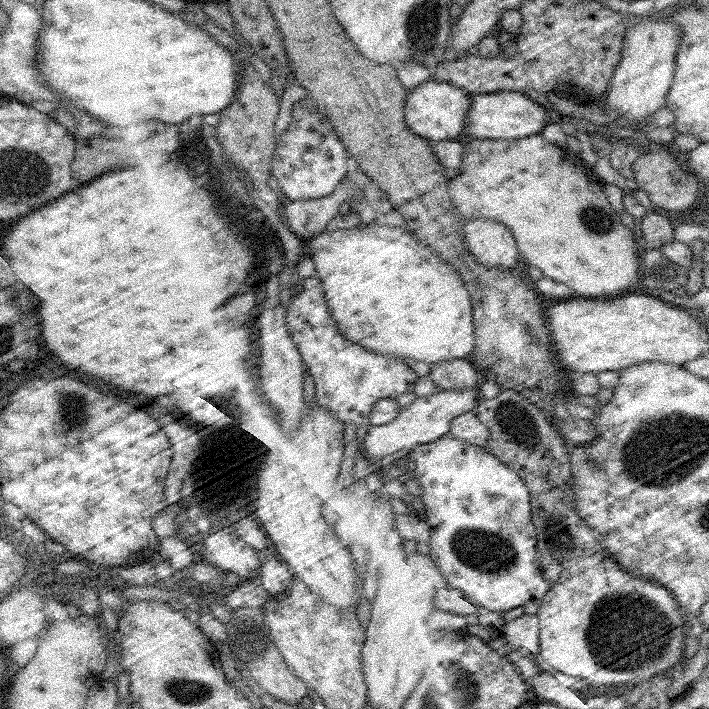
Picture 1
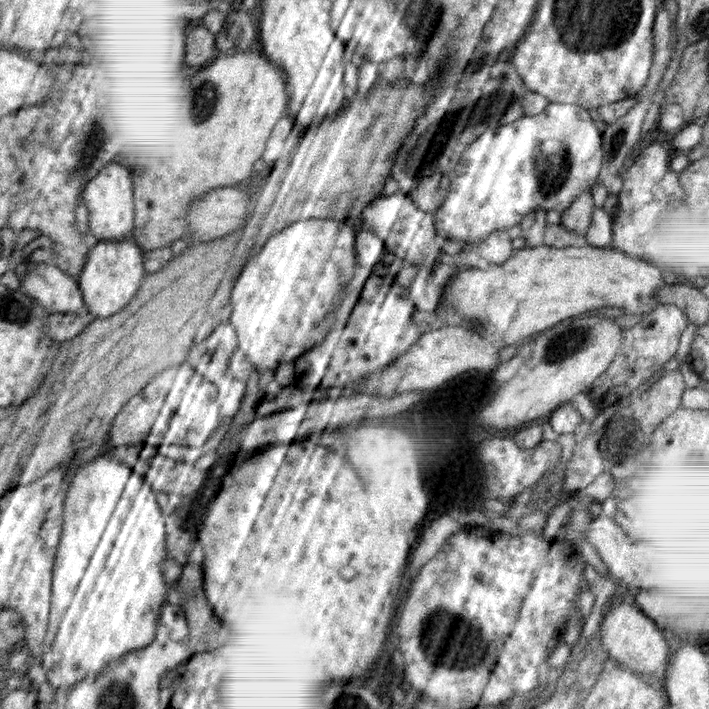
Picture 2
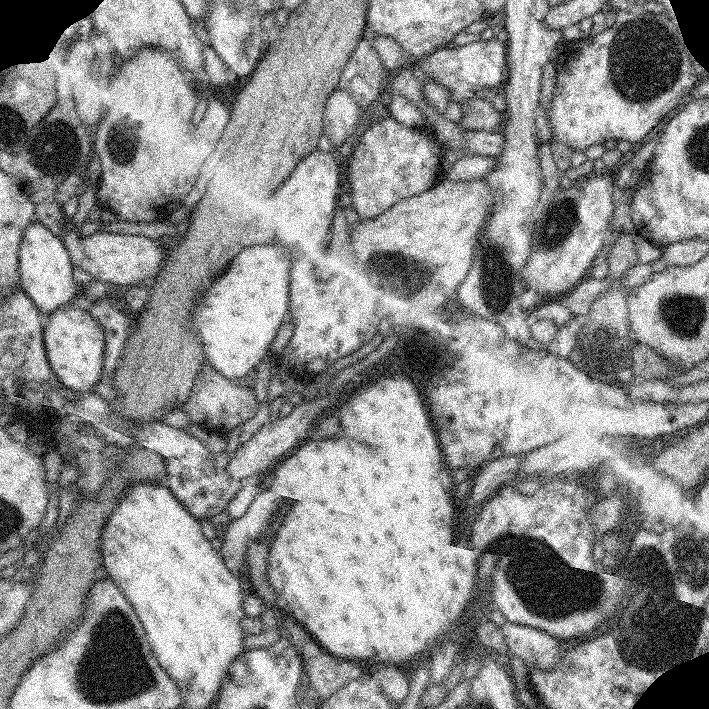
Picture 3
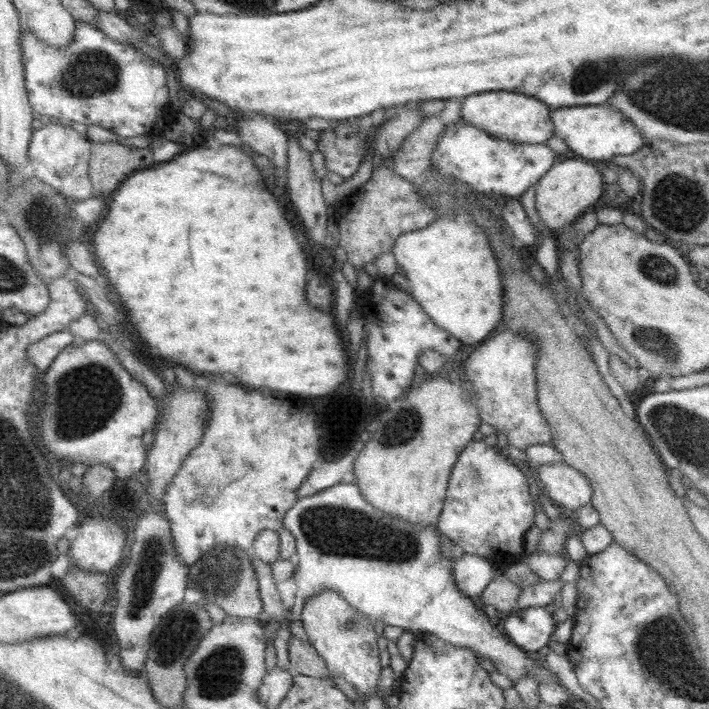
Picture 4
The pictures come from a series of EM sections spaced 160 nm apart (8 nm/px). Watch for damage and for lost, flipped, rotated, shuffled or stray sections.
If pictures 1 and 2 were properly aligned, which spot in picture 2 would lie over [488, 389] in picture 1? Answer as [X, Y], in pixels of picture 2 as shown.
[383, 195]

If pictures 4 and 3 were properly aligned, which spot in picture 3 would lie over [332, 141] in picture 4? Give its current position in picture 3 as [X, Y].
[200, 488]

